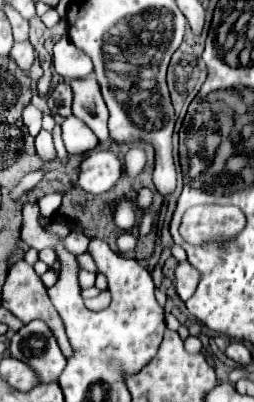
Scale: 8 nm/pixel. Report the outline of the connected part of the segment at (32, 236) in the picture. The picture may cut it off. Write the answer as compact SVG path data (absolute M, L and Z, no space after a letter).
M24 203L24 227L22 227L22 241L34 247L36 251L42 251L44 247L54 247L58 241L54 235L46 233L42 225L38 223L38 205L36 203Z

